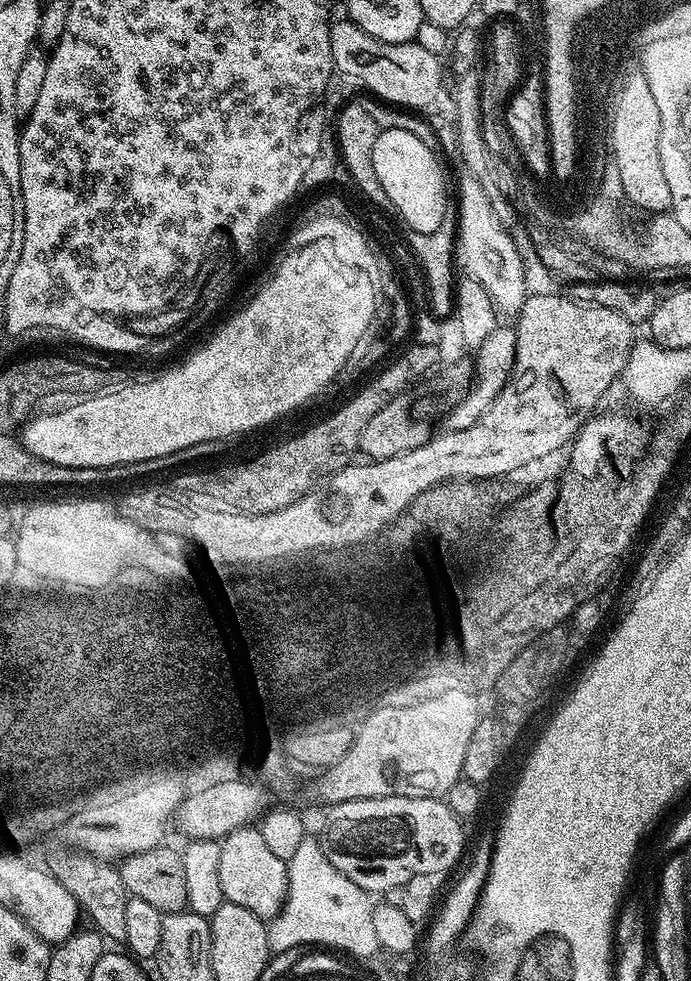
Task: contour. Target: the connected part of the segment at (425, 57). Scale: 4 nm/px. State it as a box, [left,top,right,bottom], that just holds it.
[330,18,440,110]

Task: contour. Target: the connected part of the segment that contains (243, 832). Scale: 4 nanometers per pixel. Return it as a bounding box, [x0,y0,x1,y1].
[218,826,288,922]

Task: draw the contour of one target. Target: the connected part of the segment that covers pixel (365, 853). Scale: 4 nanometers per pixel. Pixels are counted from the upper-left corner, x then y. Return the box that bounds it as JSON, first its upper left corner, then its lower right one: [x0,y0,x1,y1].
[318,796,464,894]

